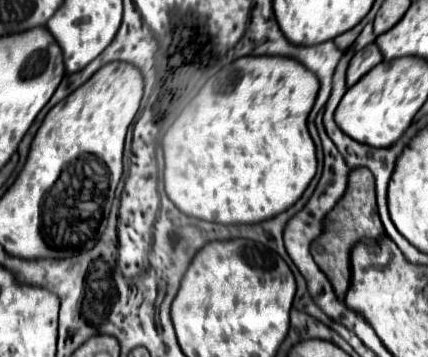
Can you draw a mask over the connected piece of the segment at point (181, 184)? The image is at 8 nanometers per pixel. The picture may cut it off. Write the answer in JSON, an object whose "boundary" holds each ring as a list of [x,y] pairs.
{"boundary":[[[247,56],[223,66],[181,110],[163,136],[165,192],[187,216],[219,224],[255,224],[293,206],[317,172],[307,116],[319,92],[317,76],[283,56]]]}

